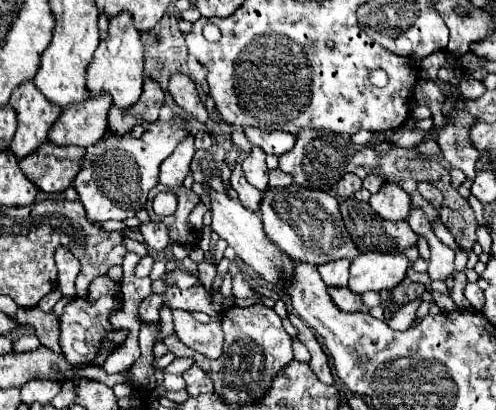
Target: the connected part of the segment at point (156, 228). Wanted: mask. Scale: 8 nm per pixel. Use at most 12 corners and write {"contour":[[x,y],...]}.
{"contour":[[162,222],[140,224],[148,248],[160,252],[170,244]]}

